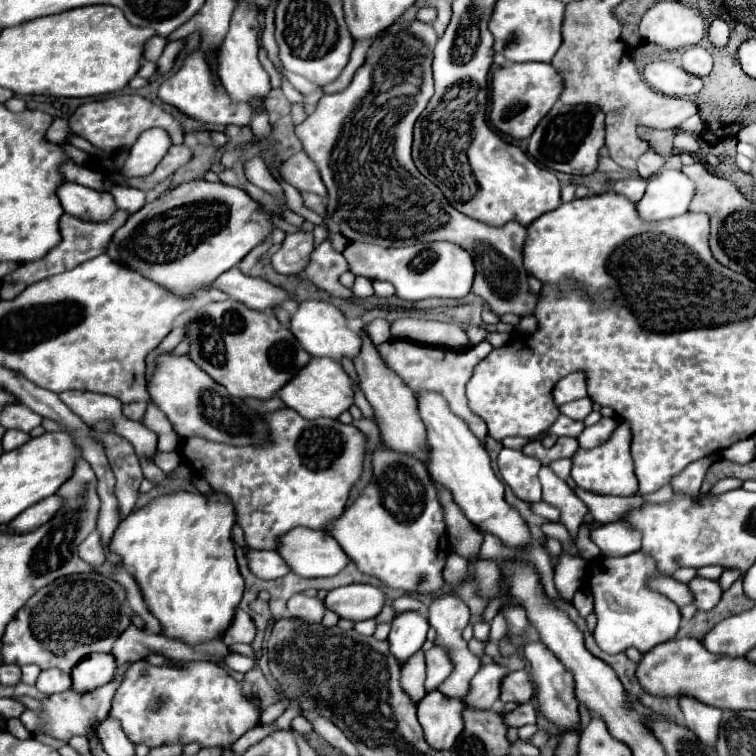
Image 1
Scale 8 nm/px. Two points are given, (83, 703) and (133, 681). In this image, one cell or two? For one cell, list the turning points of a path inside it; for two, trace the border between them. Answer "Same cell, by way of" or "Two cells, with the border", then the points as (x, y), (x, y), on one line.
Two cells, with the border (108, 717), (108, 714), (111, 710), (111, 703), (114, 694), (118, 689), (119, 683), (122, 681), (123, 673), (127, 668), (127, 664)

